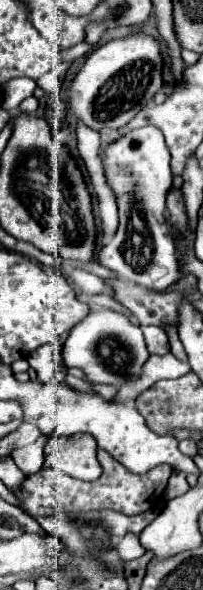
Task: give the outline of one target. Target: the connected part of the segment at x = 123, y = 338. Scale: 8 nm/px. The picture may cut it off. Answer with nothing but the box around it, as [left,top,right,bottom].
[63,309,149,385]

